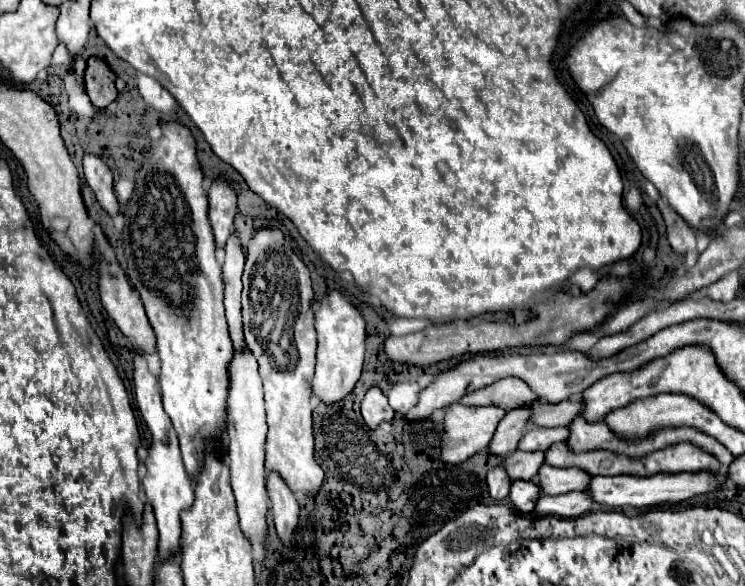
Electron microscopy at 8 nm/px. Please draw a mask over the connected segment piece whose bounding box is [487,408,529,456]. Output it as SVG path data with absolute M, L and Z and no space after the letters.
M527 408L507 412L505 418L499 422L499 426L487 446L487 452L493 456L507 456L509 452L517 450L517 442L523 436L523 430L527 428L527 418L529 418Z

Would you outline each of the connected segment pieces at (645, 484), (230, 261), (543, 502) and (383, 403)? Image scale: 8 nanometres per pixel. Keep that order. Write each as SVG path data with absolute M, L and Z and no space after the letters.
M721 472L721 480L713 484L713 476L651 476L649 480L641 480L639 476L593 476L589 480L587 492L595 504L605 504L611 508L623 508L623 506L633 506L633 508L643 508L643 506L653 506L661 502L681 502L697 494L705 494L713 488L717 488L721 482L725 482L725 472Z
M233 234L229 244L225 246L225 264L223 264L223 282L225 282L225 310L229 322L229 334L233 346L239 354L247 352L247 342L243 336L243 322L241 322L241 274L243 274L245 256L241 252L239 240Z
M567 492L567 494L557 494L557 496L545 496L535 504L535 514L539 516L561 516L561 518L577 518L589 512L593 504L581 496L581 492Z
M369 388L369 392L365 394L365 400L361 404L361 414L365 424L375 430L381 422L393 420L393 408L387 402L387 396L379 390L379 388Z

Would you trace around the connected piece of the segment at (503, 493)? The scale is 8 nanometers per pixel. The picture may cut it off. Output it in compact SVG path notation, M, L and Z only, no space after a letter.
M497 466L497 468L493 468L493 470L487 474L487 486L489 486L489 496L491 496L493 500L503 500L503 498L507 498L507 494L509 494L511 482L509 482L509 478L505 476L505 470Z

